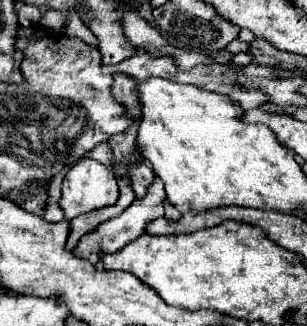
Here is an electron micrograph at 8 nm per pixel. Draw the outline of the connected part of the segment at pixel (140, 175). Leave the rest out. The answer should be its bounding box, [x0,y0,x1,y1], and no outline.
[128,163,154,199]

